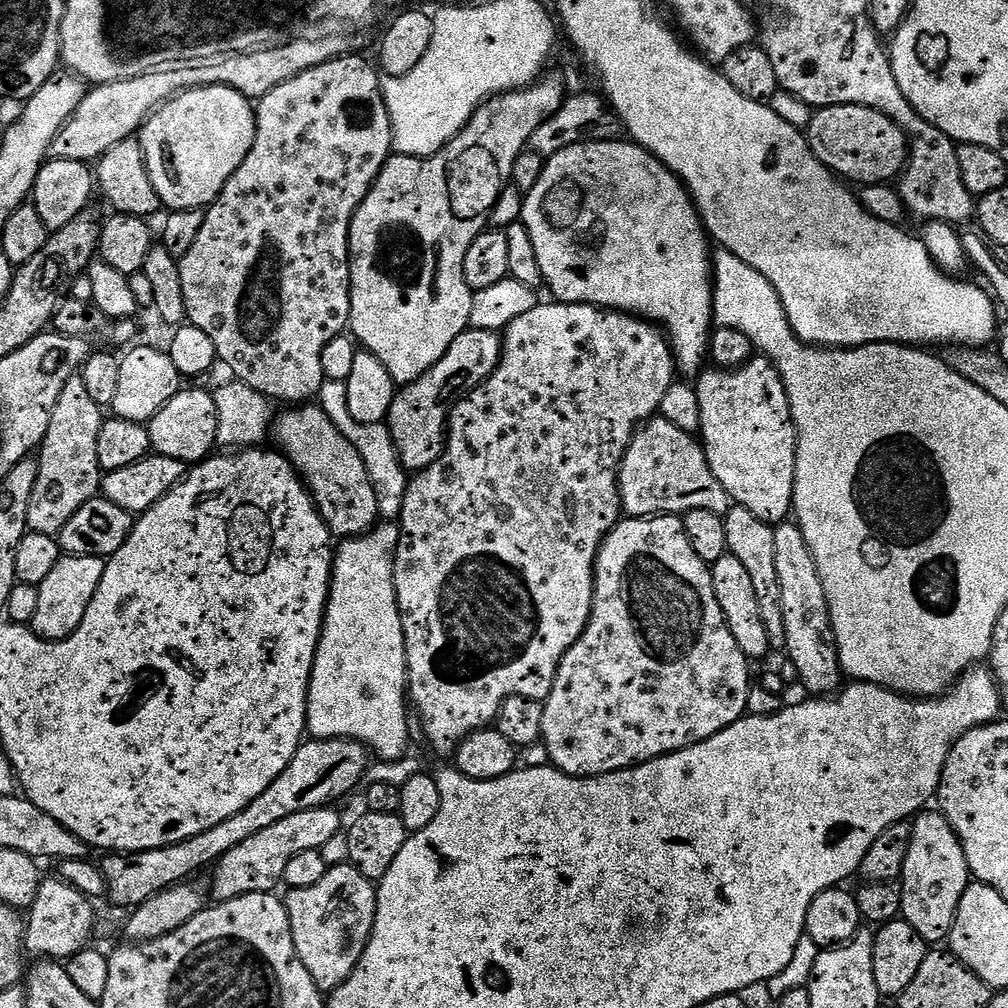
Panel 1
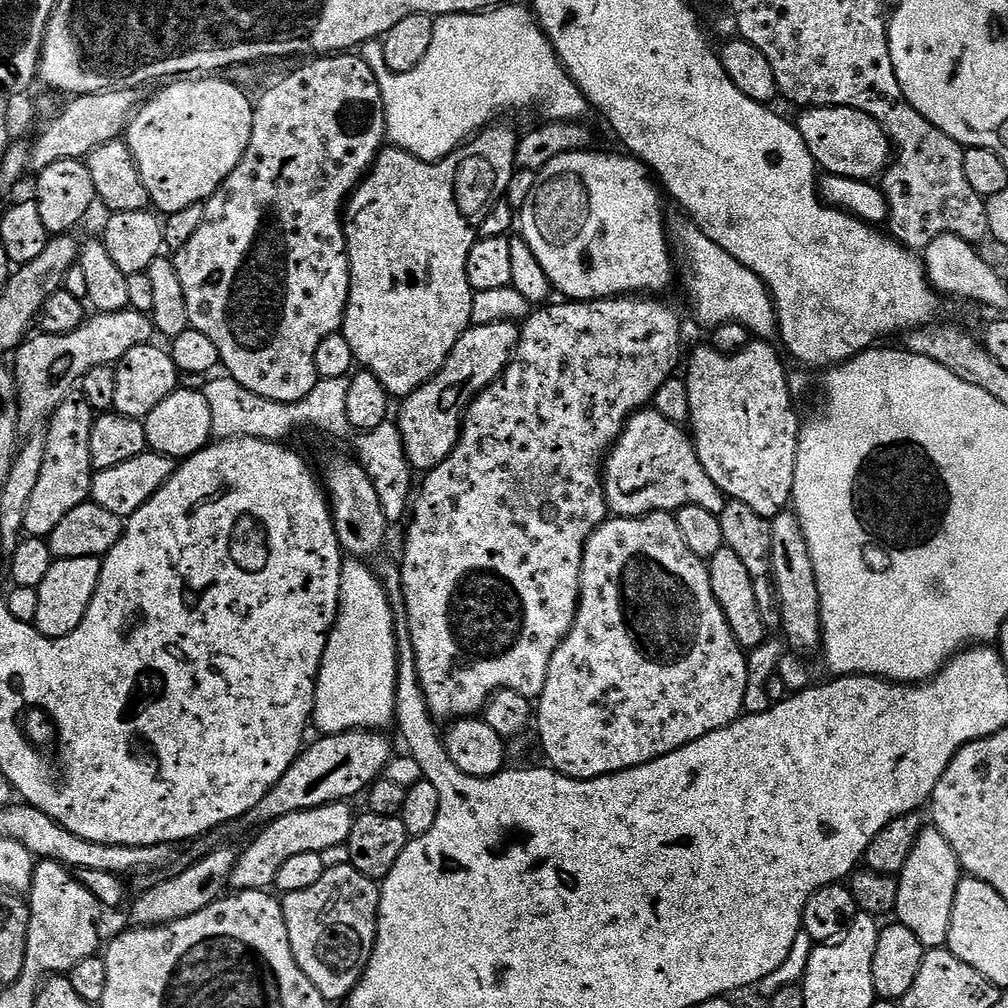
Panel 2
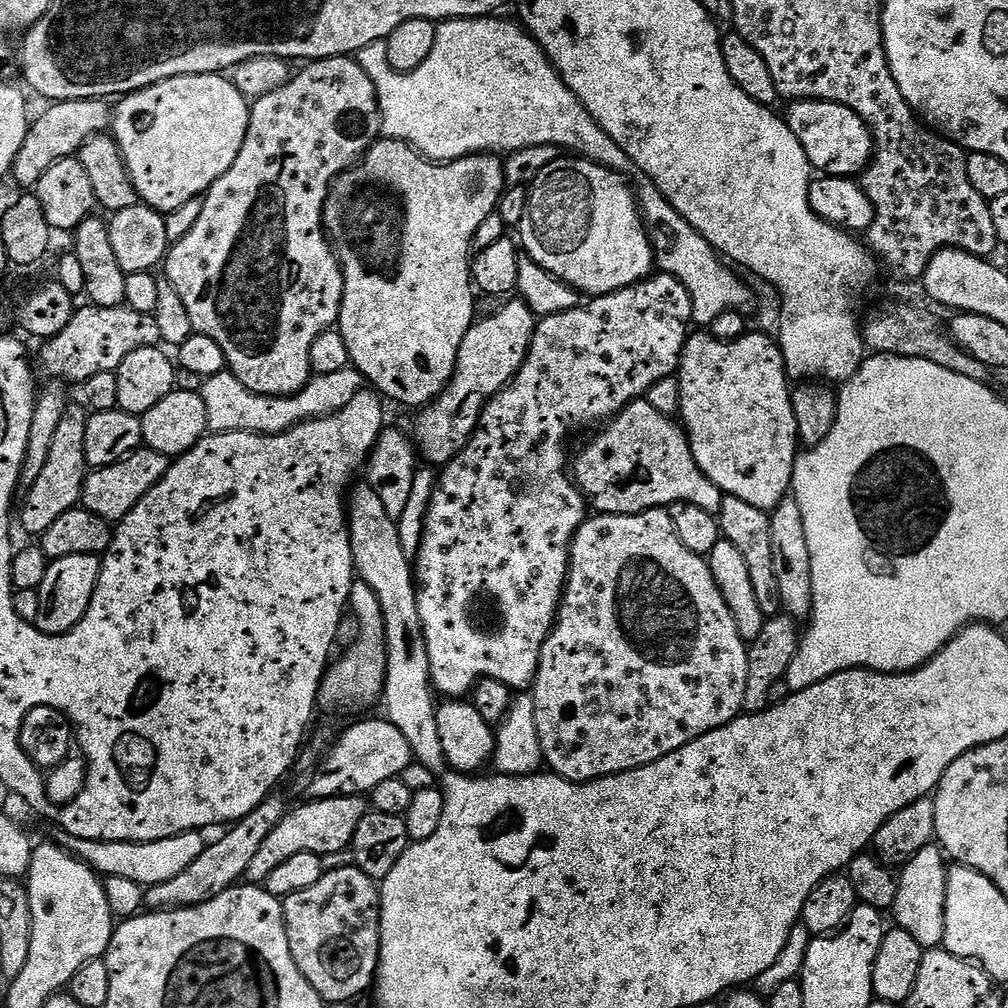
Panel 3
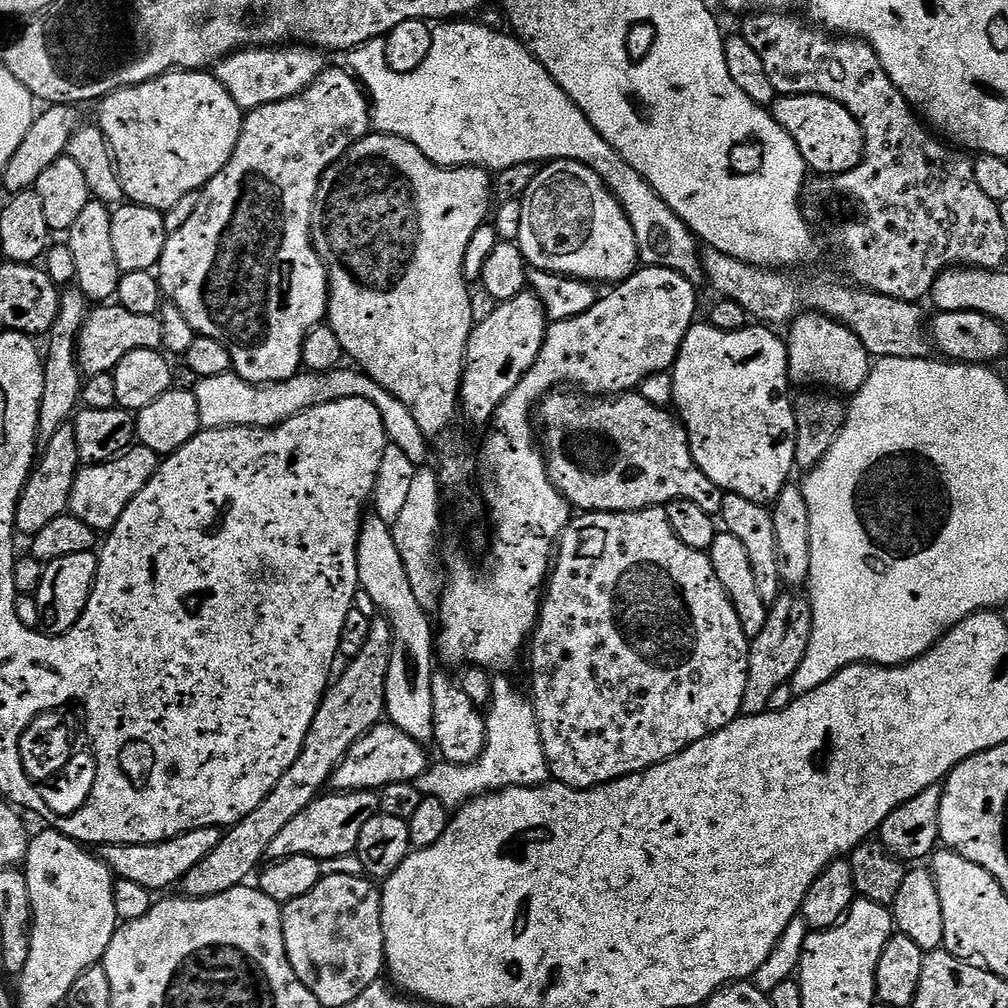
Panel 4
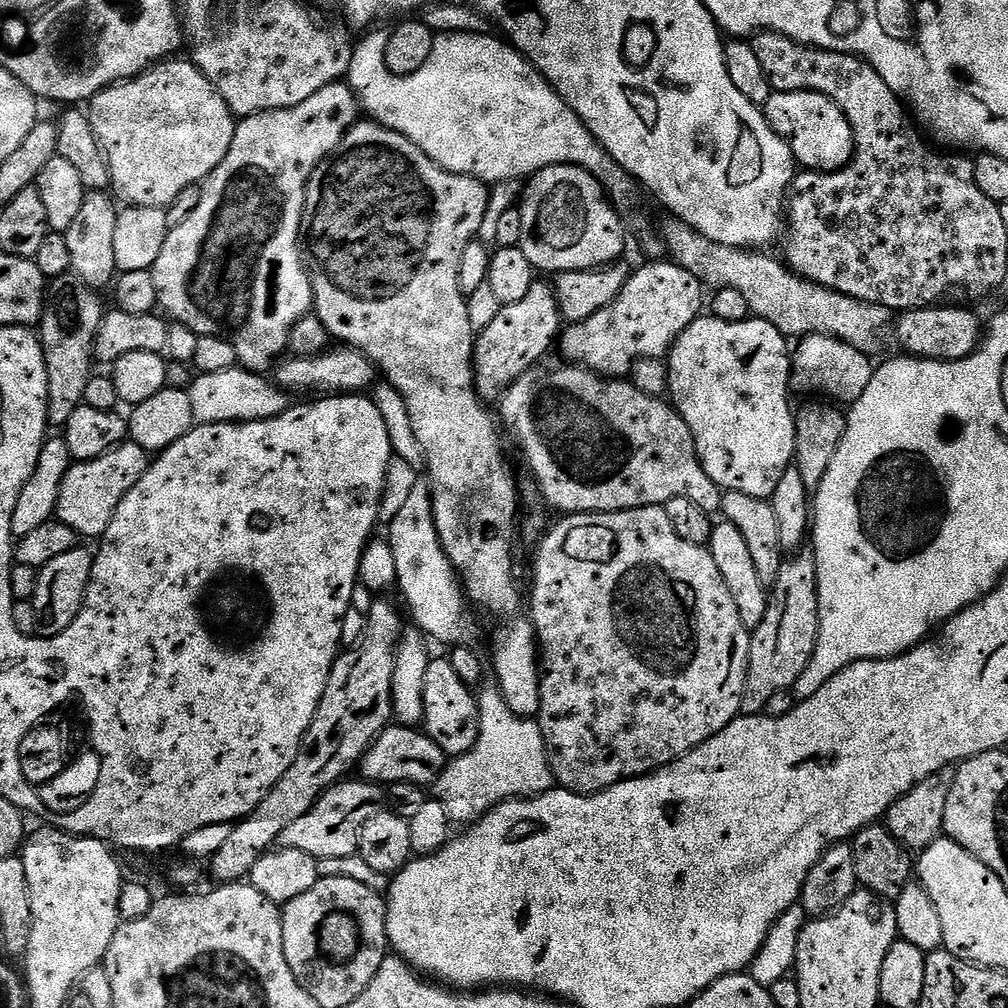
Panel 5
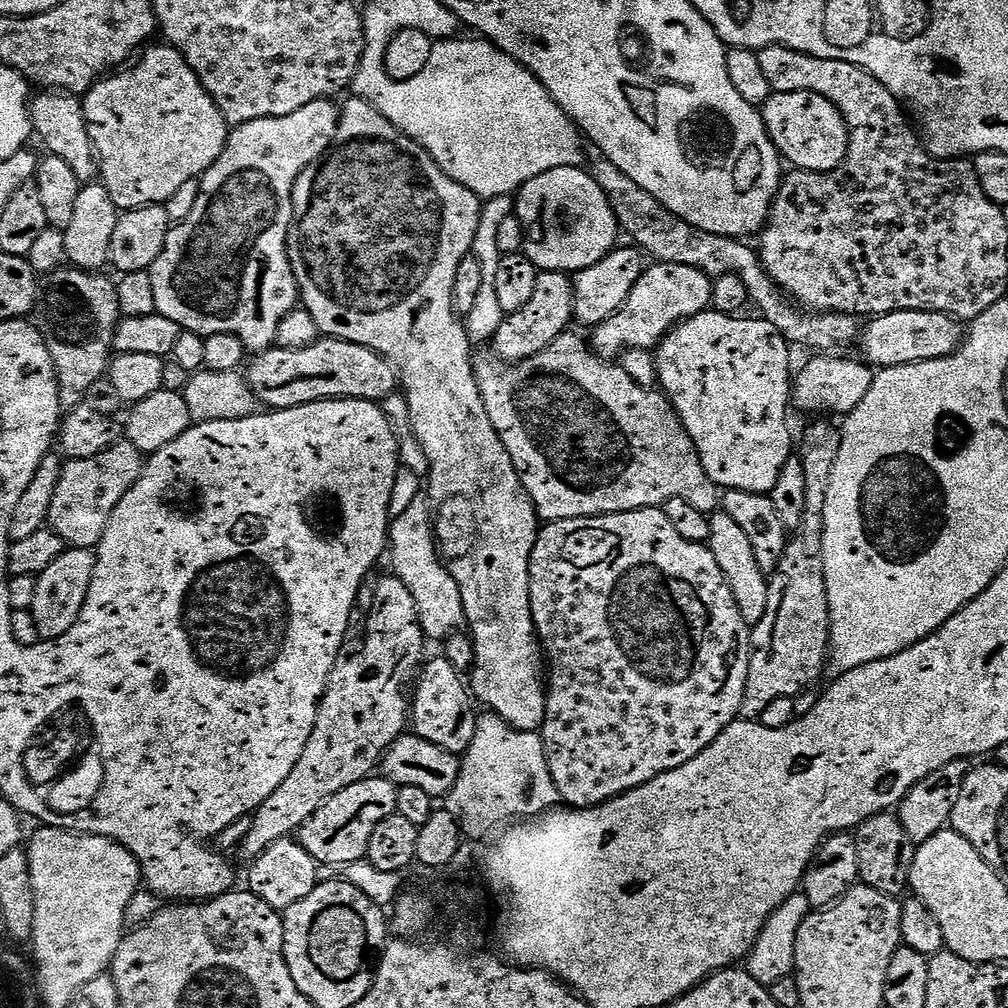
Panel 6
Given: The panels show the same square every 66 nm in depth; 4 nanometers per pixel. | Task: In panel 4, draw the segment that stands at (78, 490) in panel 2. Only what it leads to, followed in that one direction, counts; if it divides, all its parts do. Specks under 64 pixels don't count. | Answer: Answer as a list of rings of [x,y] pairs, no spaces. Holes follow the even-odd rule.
[[[71,423],[62,426],[50,442],[43,445],[38,459],[35,461],[32,473],[28,476],[26,486],[20,495],[16,507],[16,531],[21,537],[31,538],[38,534],[54,518],[68,512],[70,490],[74,490],[74,478],[80,473],[82,465],[78,458],[78,438],[75,427]]]

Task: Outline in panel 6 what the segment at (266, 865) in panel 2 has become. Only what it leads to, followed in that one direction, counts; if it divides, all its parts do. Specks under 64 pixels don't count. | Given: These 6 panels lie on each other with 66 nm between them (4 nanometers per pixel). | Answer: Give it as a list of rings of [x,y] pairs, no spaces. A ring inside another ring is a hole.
[[[373,774],[354,786],[346,786],[334,794],[306,821],[299,830],[300,845],[316,860],[317,865],[339,866],[346,862],[365,859],[370,846],[370,834],[374,834],[378,822],[396,815],[398,806],[397,785],[384,779],[383,775]]]

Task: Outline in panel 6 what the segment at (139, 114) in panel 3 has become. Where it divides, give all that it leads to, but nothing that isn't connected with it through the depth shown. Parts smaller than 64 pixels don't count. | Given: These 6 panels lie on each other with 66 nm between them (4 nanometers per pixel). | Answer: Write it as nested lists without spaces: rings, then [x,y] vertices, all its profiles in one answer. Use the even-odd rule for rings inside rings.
[[[160,42],[157,48],[152,47],[148,46],[143,49],[142,55],[139,57],[139,60],[141,59],[140,64],[133,63],[115,74],[105,76],[104,79],[98,81],[91,90],[83,93],[82,96],[86,126],[90,130],[90,138],[92,144],[96,147],[96,155],[100,161],[99,179],[106,186],[110,198],[114,198],[114,206],[117,210],[144,208],[147,204],[167,204],[174,194],[174,190],[182,190],[184,183],[203,176],[210,166],[214,166],[214,162],[218,162],[218,158],[228,141],[230,125],[224,119],[224,115],[220,113],[220,108],[214,102],[212,95],[202,86],[196,71],[185,62],[184,57],[181,56],[177,48],[173,48],[164,42]]]

